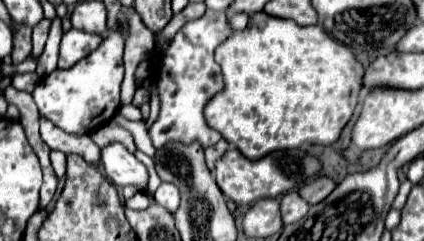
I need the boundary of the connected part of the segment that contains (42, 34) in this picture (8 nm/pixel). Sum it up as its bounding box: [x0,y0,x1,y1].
[33,18,51,56]

